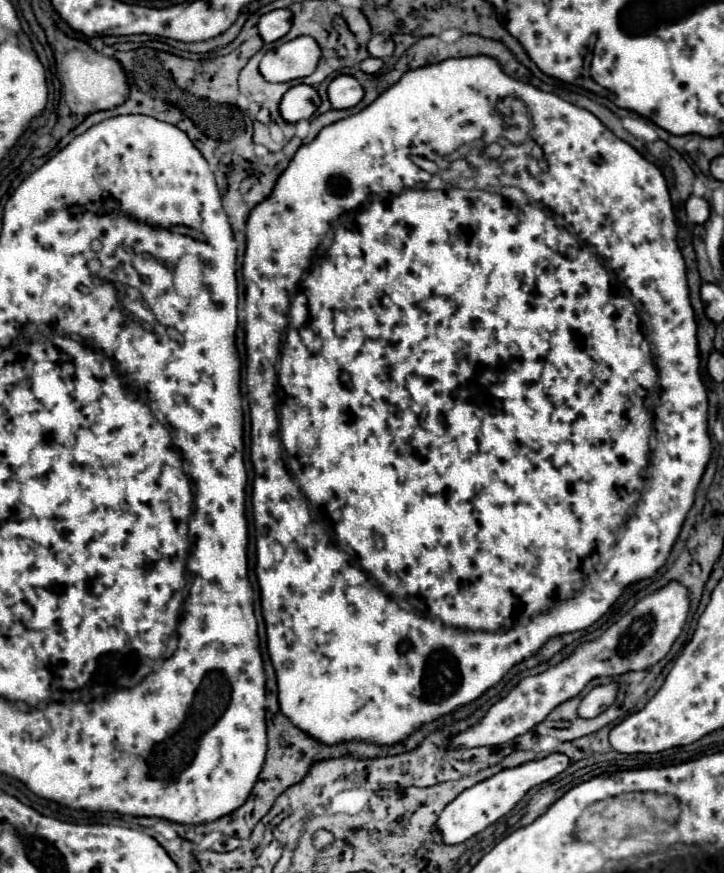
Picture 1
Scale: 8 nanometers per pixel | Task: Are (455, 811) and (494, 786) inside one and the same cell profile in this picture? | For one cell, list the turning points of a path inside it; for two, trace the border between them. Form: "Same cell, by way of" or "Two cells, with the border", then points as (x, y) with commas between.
Same cell, by way of (458, 812), (481, 803)

